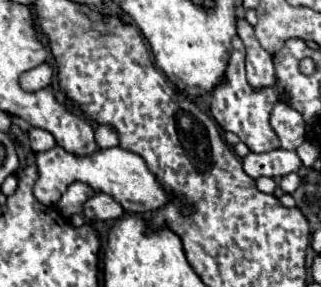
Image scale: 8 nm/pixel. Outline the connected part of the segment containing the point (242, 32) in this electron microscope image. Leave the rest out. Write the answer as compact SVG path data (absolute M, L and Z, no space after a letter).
M238 20L236 30L246 46L246 72L248 72L250 86L254 88L272 86L276 80L272 56L258 44L252 26L246 20Z

